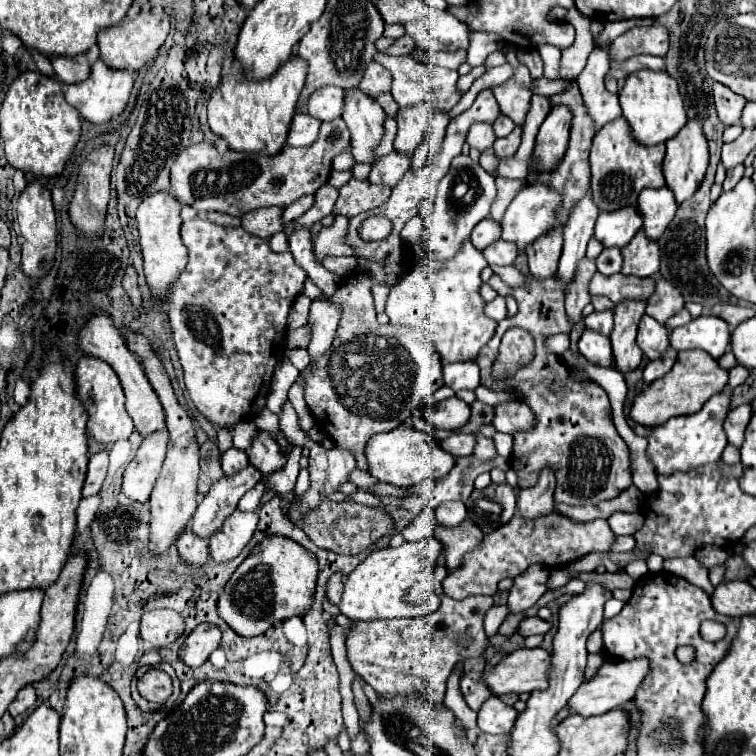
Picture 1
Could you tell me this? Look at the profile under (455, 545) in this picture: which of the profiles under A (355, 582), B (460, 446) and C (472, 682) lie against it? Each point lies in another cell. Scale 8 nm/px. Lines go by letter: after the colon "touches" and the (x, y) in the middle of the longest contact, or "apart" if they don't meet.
A: touches (439, 541)
B: apart
C: apart

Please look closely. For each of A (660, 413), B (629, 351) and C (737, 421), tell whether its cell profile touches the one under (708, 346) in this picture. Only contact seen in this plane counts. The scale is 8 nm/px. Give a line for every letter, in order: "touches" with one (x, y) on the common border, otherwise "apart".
A: touches (700, 349)
B: apart
C: apart

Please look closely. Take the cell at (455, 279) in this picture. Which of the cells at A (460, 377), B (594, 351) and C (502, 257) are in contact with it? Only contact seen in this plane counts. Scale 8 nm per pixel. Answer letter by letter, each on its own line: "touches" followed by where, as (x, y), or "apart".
A: touches (458, 361)
B: apart
C: touches (485, 258)

